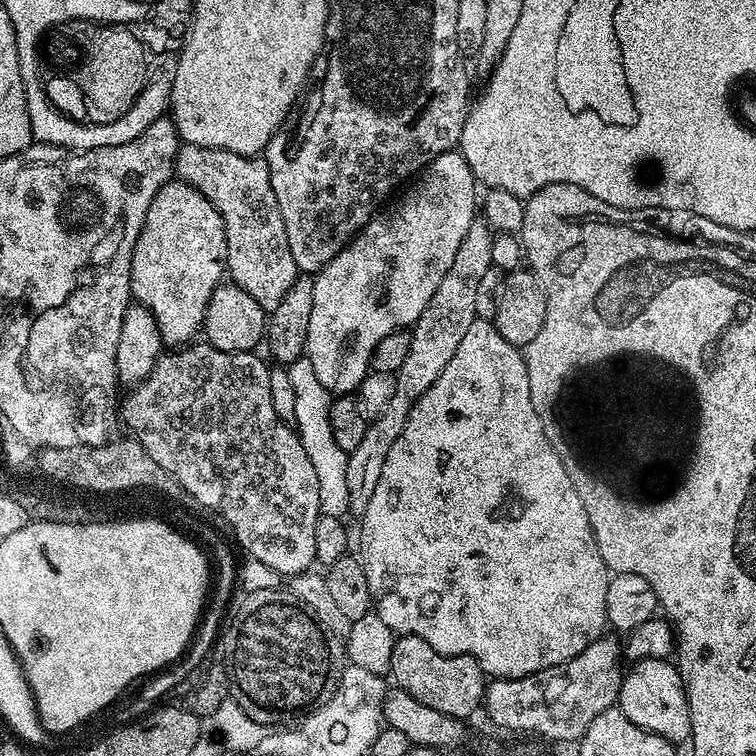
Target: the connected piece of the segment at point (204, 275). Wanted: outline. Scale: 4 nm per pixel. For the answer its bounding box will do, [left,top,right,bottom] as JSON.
[132,178,228,346]

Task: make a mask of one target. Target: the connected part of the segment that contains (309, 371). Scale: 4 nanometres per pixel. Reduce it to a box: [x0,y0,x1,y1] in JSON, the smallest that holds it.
[287,358,350,518]

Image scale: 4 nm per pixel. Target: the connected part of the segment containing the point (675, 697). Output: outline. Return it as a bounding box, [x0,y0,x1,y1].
[618,659,692,745]

